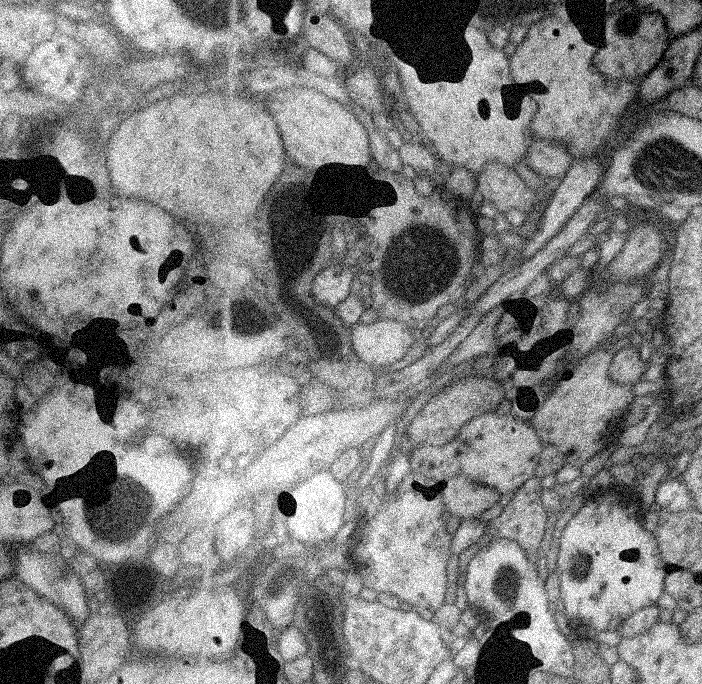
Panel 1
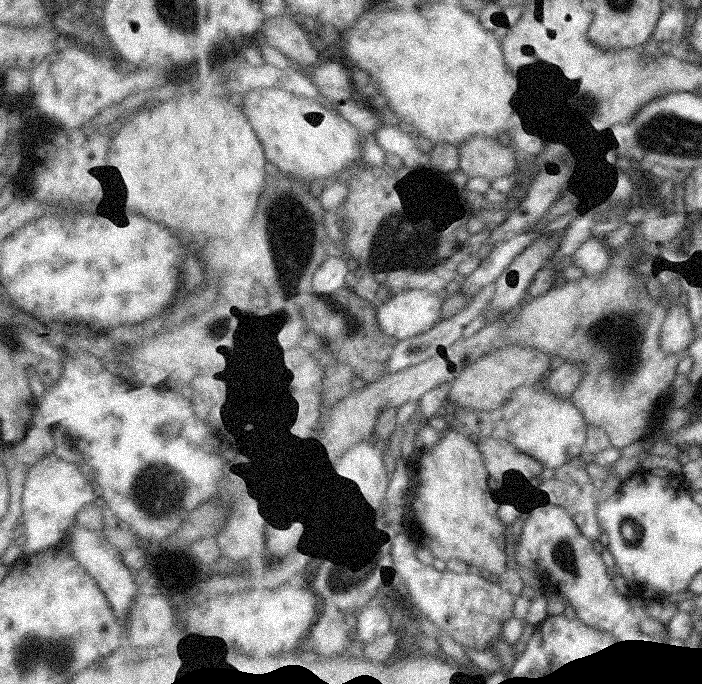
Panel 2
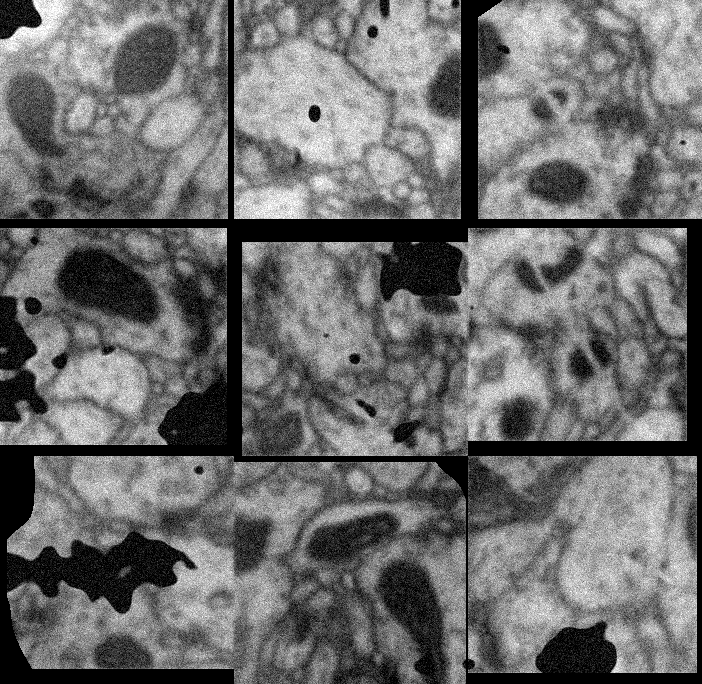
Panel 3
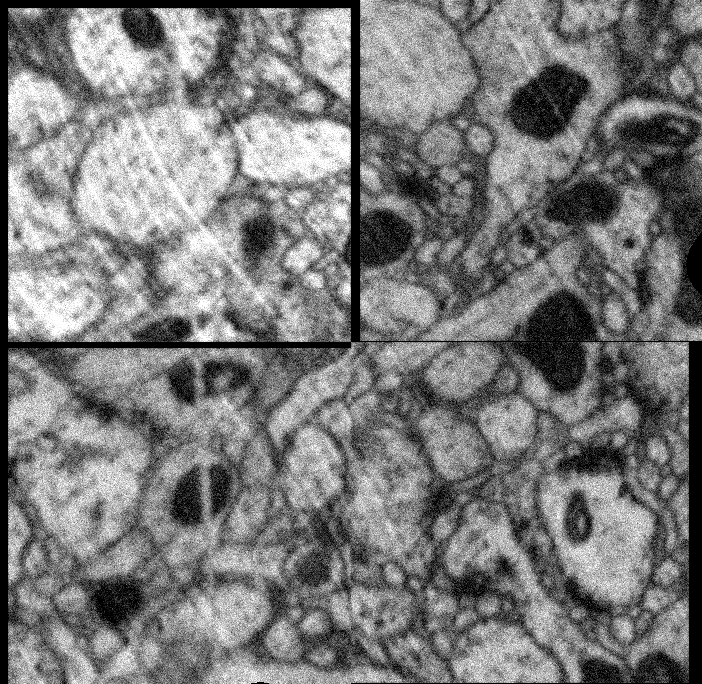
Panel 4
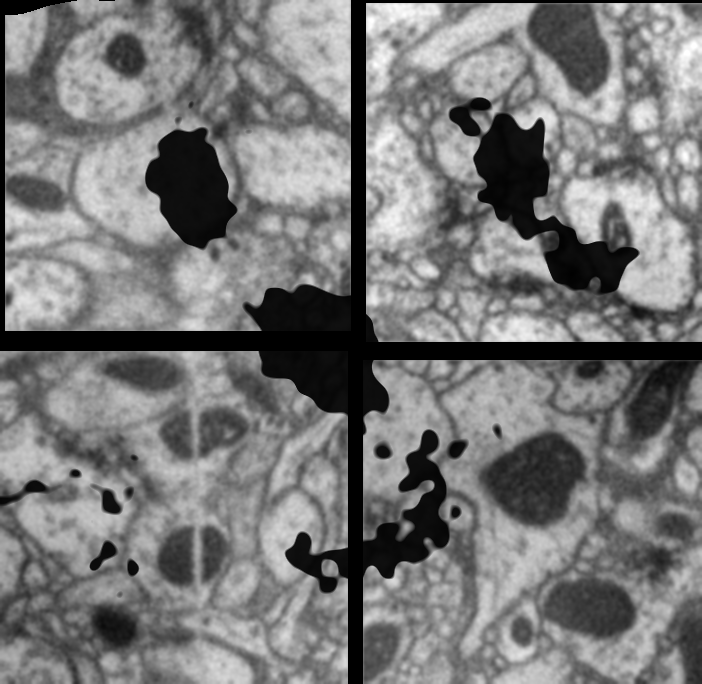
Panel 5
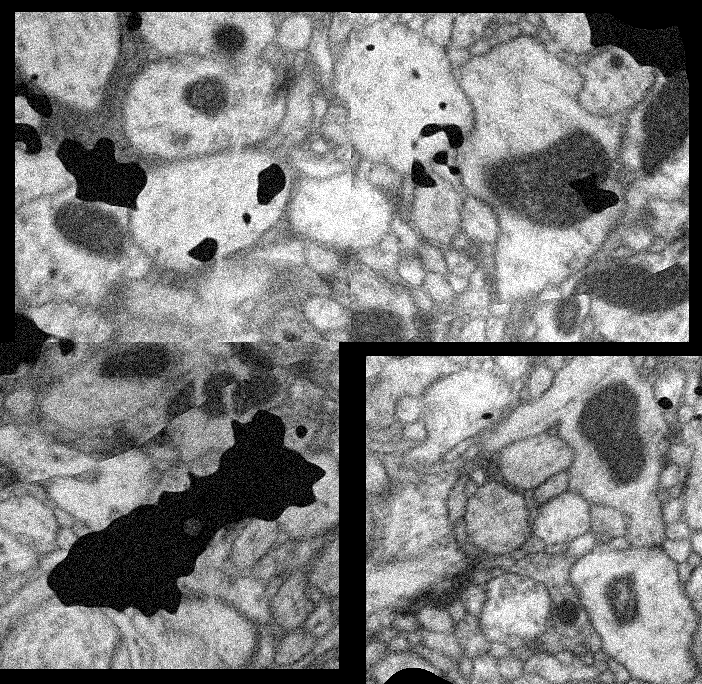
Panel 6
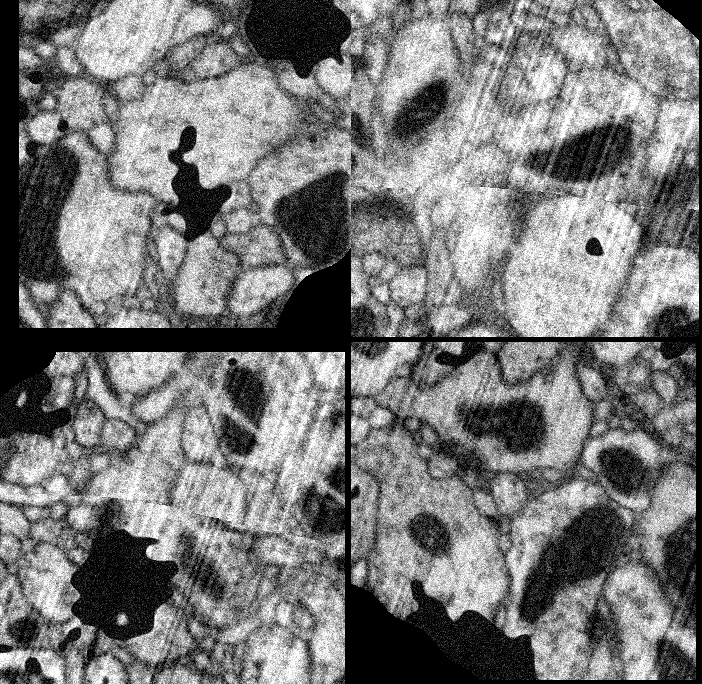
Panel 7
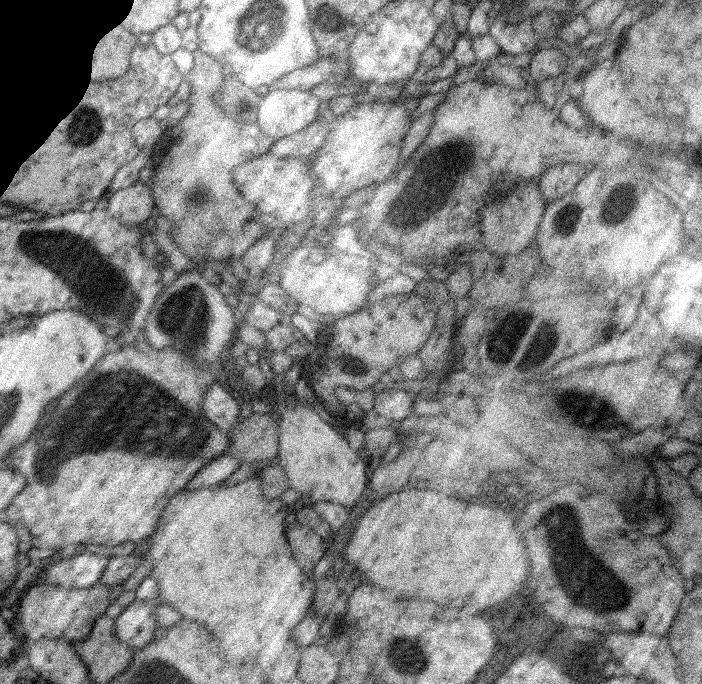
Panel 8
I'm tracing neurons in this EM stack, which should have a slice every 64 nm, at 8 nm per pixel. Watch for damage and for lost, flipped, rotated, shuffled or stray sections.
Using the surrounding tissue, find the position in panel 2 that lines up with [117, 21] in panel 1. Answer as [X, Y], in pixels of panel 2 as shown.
[112, 29]

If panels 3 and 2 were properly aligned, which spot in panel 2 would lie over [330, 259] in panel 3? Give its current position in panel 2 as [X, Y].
[480, 476]

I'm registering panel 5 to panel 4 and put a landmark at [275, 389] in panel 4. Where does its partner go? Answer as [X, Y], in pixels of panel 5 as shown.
[269, 457]

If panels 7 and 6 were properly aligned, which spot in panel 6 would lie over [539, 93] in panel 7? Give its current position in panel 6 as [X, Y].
[67, 316]

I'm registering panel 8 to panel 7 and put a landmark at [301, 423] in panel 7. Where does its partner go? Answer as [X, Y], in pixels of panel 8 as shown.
[595, 274]

